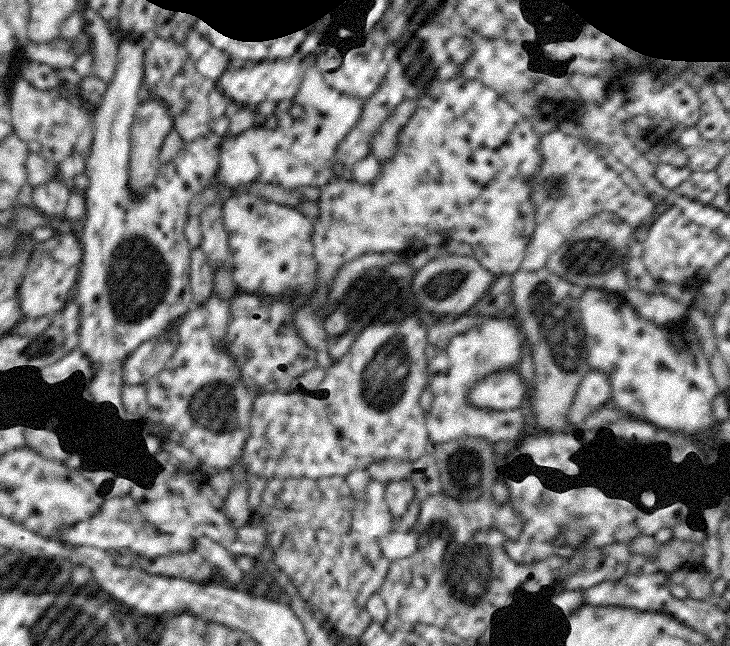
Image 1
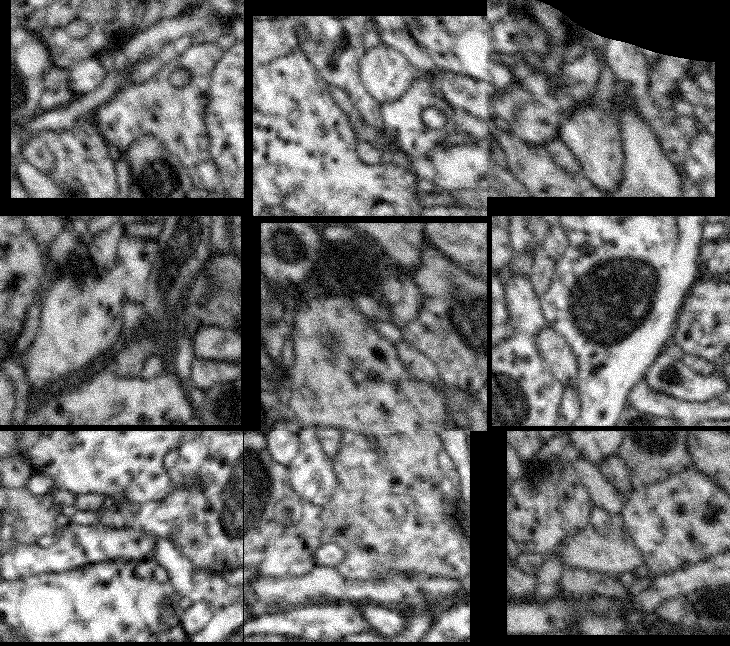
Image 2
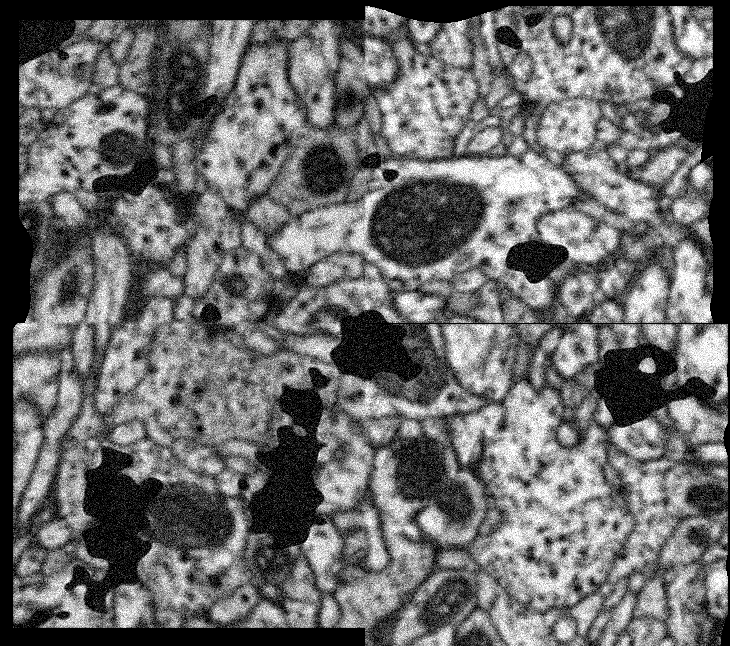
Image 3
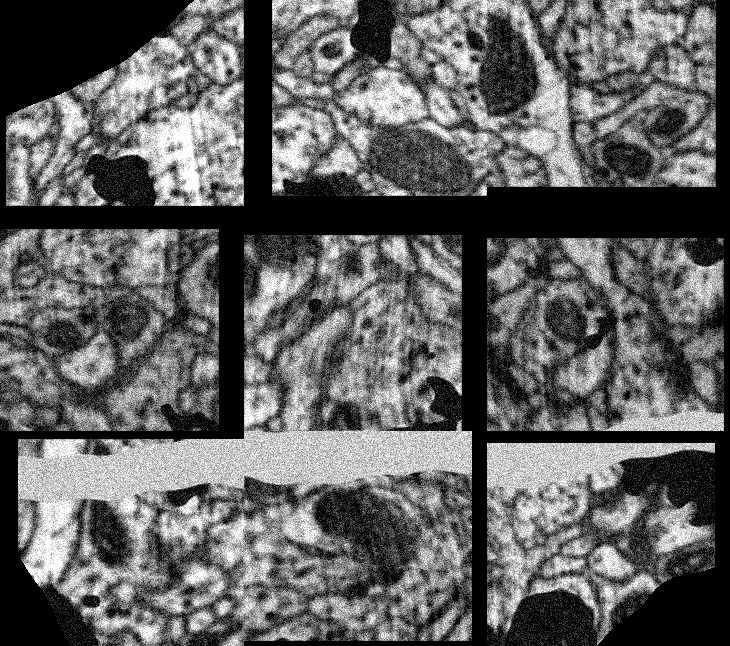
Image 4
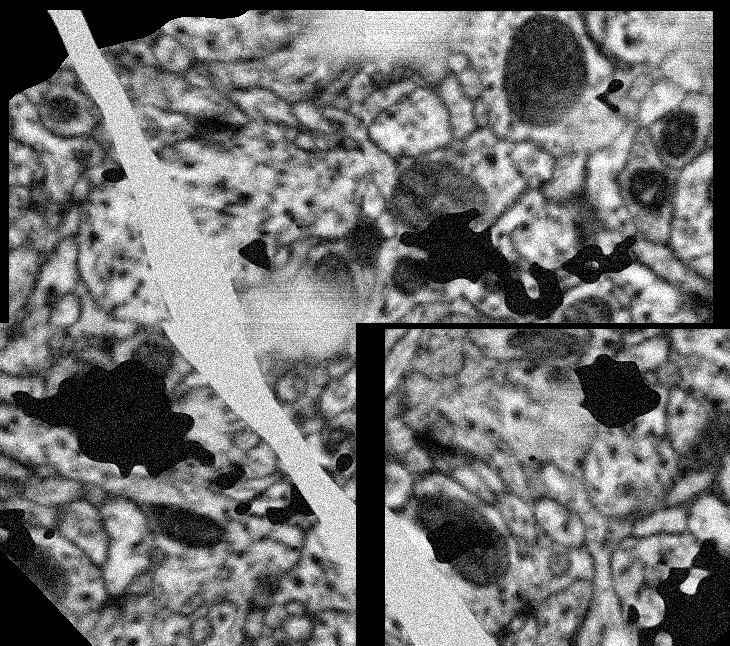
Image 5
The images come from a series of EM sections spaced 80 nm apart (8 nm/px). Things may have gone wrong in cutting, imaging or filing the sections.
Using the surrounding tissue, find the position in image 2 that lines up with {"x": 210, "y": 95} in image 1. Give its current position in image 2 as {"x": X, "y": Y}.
{"x": 513, "y": 95}

